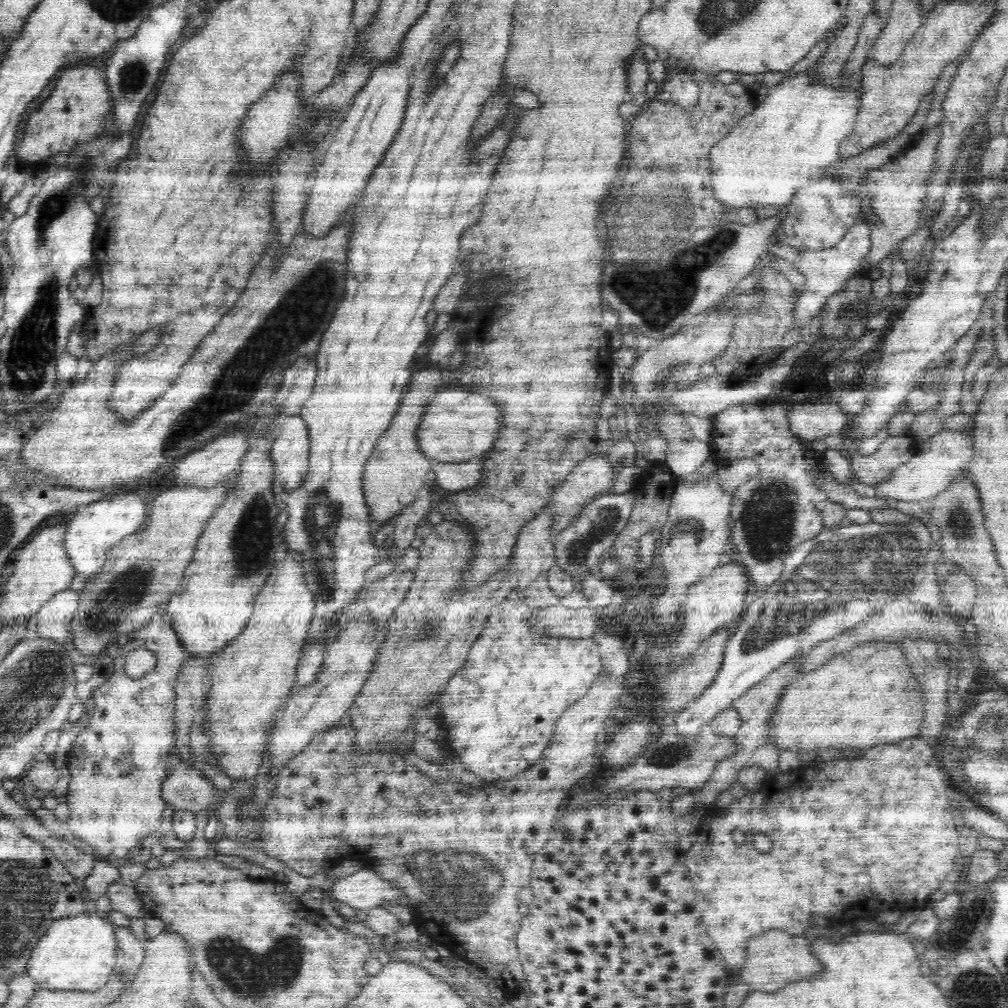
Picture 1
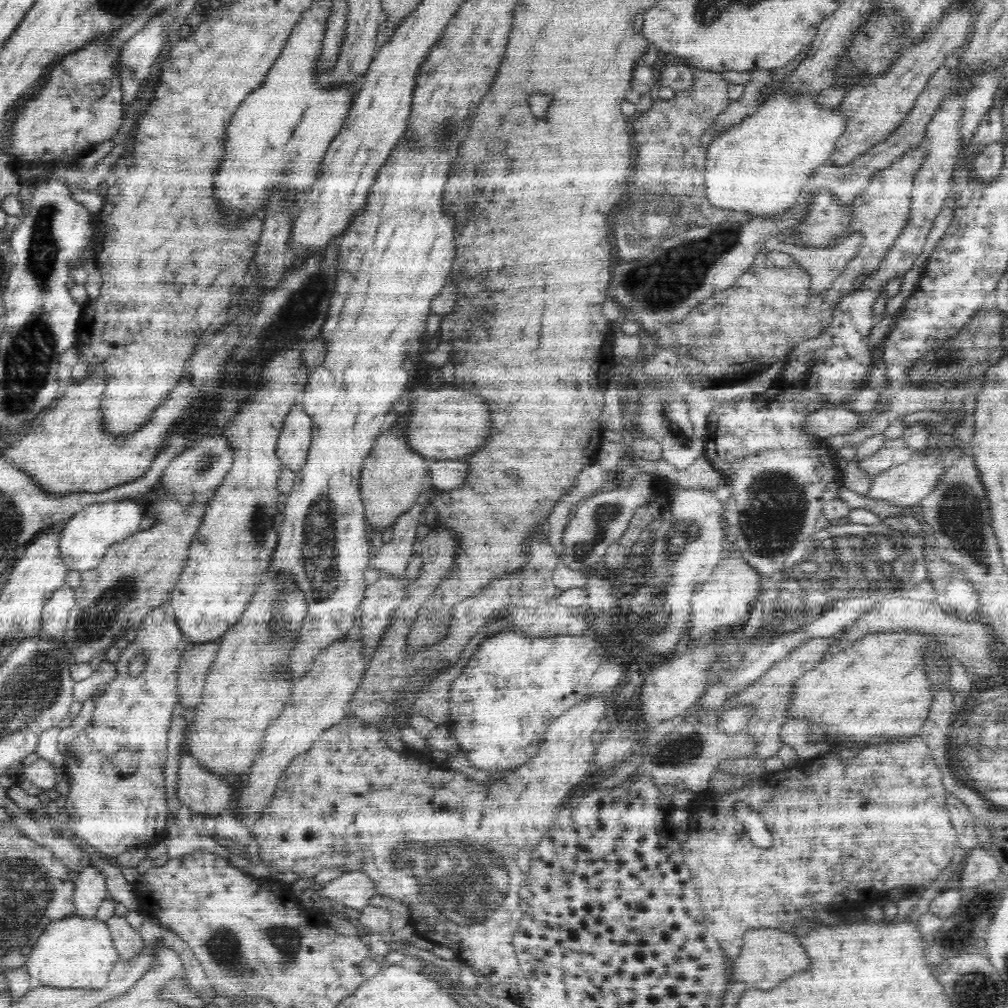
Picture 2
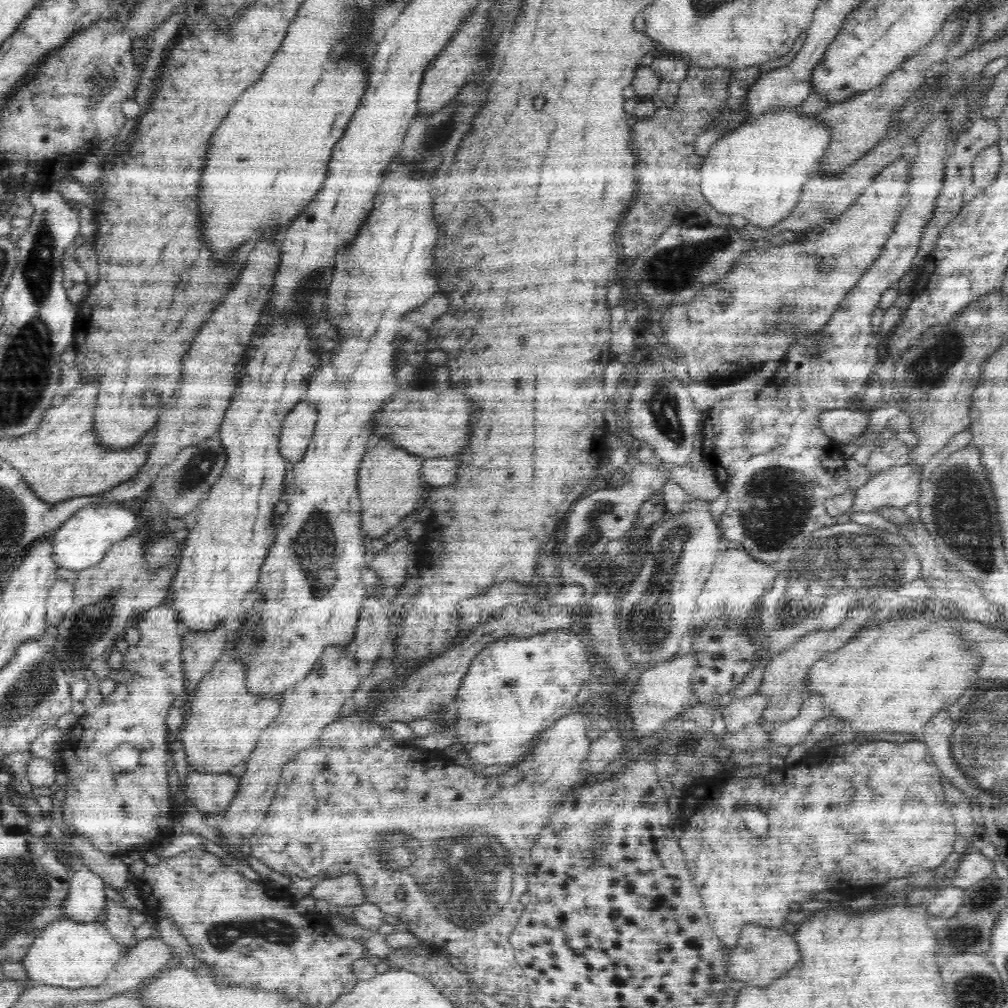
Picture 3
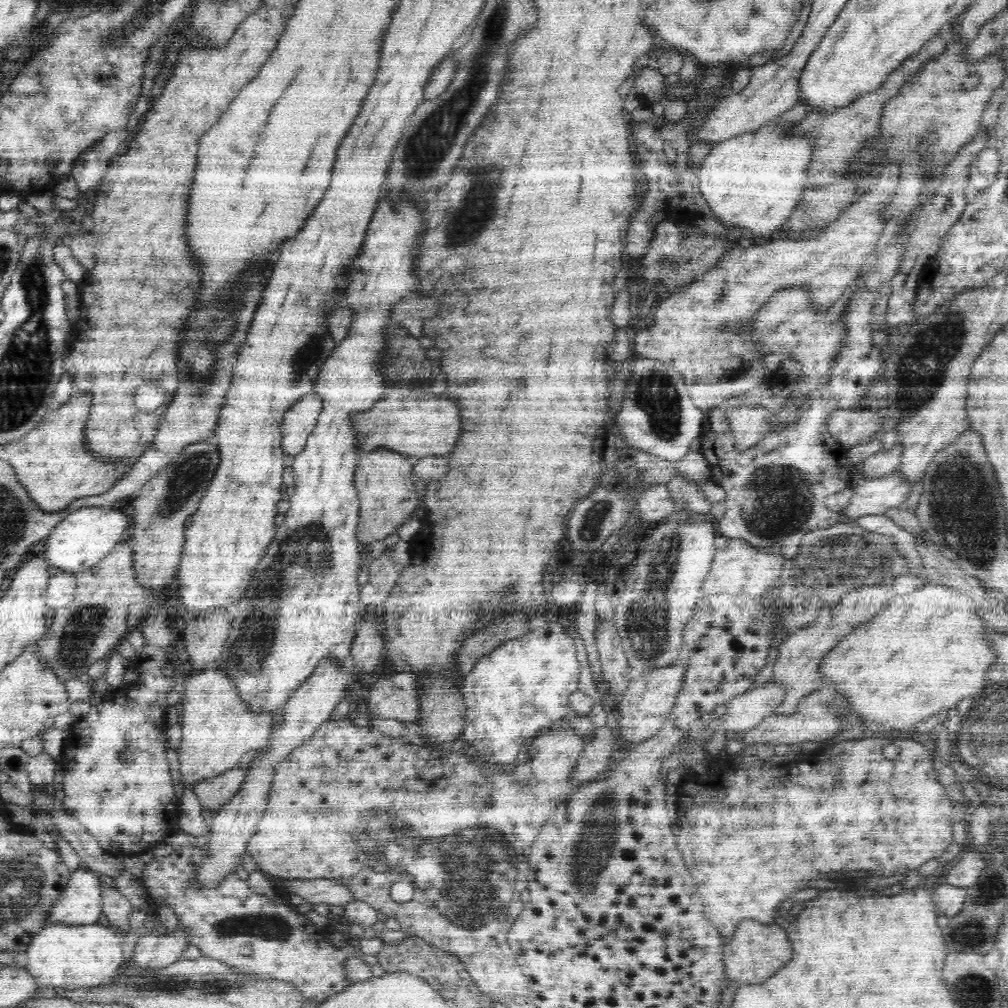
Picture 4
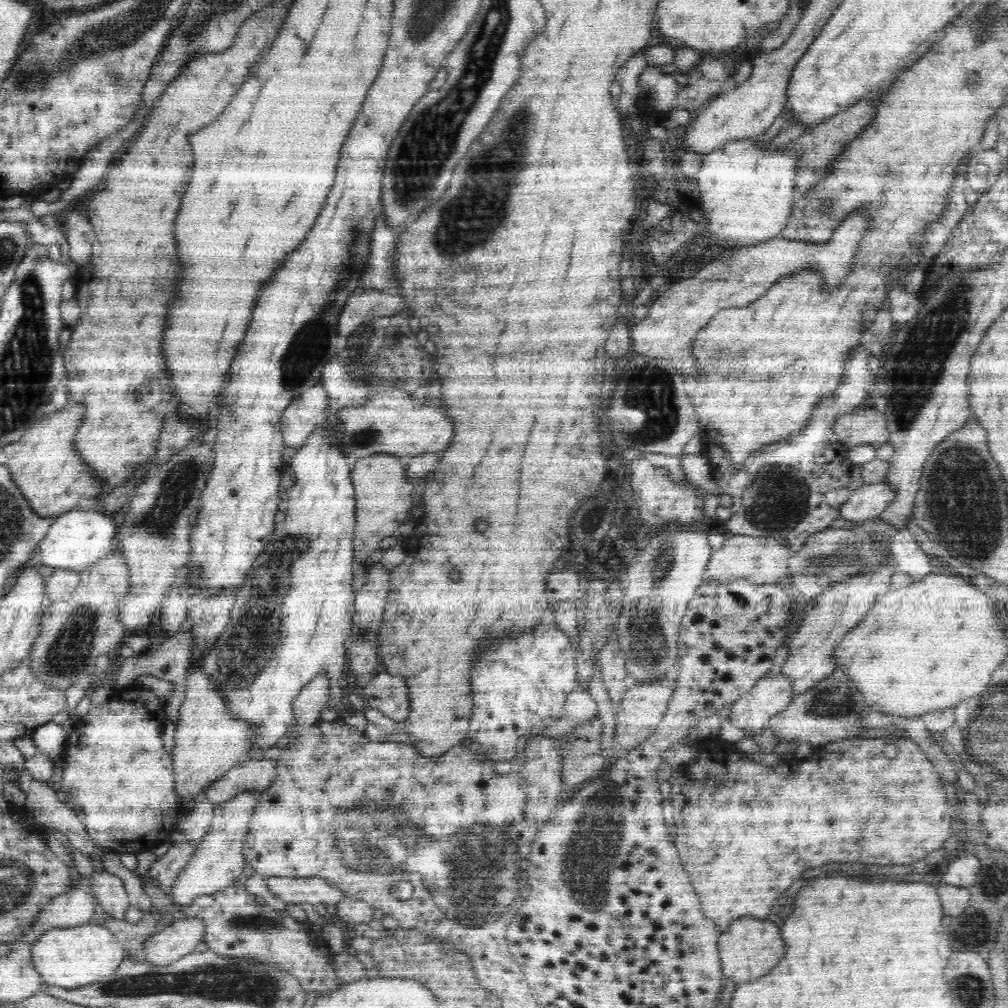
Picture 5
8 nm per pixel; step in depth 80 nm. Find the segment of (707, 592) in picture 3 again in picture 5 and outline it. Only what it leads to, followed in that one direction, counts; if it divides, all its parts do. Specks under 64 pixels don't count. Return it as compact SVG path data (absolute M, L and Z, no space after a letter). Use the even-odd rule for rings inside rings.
M729 535L721 548L713 550L703 582L732 582L738 578L747 578L755 584L781 582L788 576L787 562L794 552L779 538L754 538L744 535Z

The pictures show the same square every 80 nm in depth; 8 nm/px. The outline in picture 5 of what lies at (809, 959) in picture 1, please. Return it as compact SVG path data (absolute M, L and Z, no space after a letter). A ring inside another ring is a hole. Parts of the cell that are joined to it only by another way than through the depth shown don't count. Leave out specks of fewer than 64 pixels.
M738 918L731 922L728 930L718 936L718 950L722 965L722 974L735 983L754 982L754 980L768 974L780 958L784 958L786 946L782 942L780 928L768 920L756 918Z

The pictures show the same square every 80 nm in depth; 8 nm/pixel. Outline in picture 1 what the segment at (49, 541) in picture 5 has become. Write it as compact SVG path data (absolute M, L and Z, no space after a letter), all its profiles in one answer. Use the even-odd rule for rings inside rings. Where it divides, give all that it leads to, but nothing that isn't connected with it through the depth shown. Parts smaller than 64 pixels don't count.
M124 492L105 499L98 499L87 505L79 506L66 519L66 534L64 534L64 549L76 572L82 572L88 577L95 576L102 570L108 560L109 550L128 535L140 530L139 526L148 521L149 511L144 504L144 498L136 492Z

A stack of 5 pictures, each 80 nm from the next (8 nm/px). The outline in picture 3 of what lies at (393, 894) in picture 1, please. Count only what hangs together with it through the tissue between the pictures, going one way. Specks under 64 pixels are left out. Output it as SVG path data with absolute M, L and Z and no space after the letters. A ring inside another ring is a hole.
M356 874L326 877L316 886L312 887L308 894L316 899L324 899L344 907L356 907L366 903L364 889L360 887L360 877Z

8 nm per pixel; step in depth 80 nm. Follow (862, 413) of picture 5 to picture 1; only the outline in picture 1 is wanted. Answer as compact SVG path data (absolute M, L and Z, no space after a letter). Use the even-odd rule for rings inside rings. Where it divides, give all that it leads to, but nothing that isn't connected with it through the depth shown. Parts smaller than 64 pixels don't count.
M835 401L833 402L806 402L805 404L794 403L787 412L790 431L794 437L806 442L820 444L824 437L841 435L849 423L850 414L844 414Z

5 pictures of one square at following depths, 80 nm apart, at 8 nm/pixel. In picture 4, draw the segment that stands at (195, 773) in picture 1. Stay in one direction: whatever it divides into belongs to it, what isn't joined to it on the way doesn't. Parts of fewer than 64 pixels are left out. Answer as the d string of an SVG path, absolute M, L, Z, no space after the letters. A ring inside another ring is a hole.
M237 767L214 778L197 780L193 786L194 794L203 809L218 811L240 790L246 776L248 770Z

